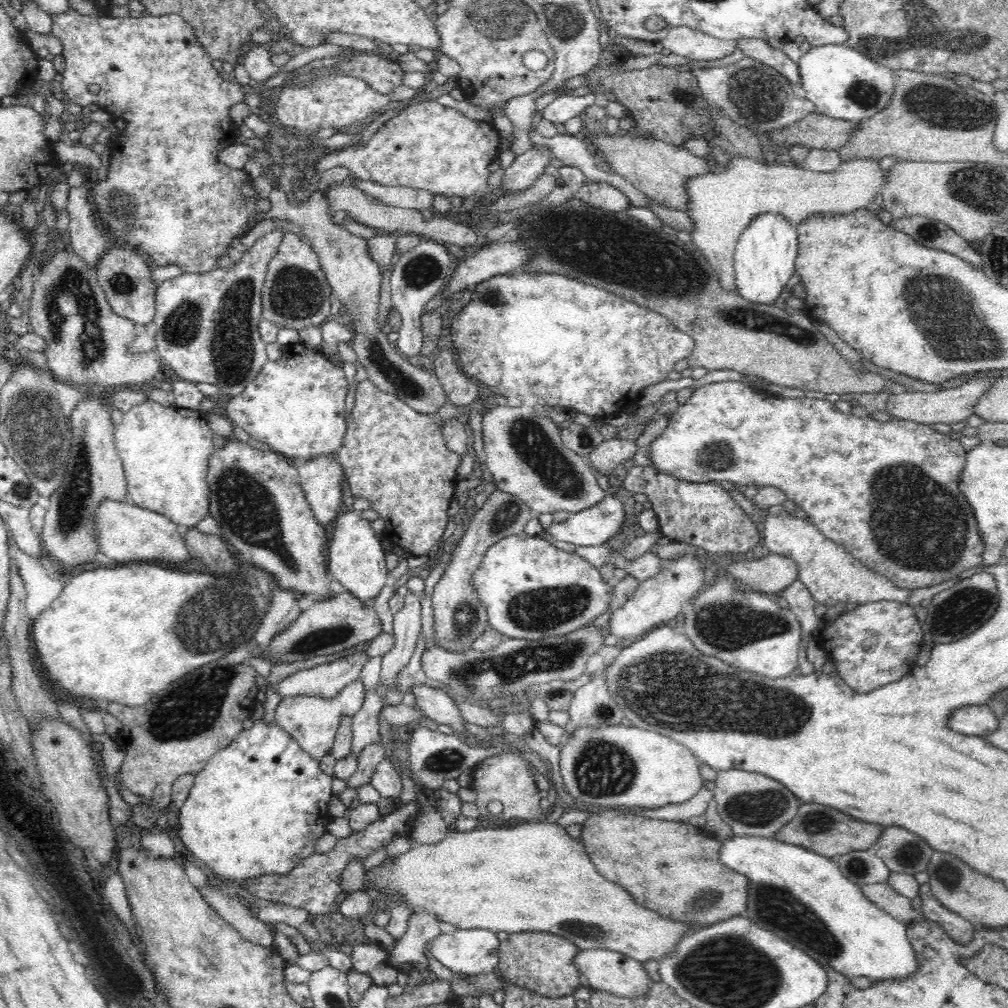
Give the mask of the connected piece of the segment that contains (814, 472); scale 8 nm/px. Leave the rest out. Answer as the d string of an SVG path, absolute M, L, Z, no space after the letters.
M723 381L710 383L694 389L687 395L681 405L671 414L671 419L664 431L651 442L649 456L653 466L660 472L671 474L678 481L685 483L718 483L722 481L735 483L738 486L756 485L759 487L774 486L784 492L787 499L794 501L797 512L814 524L823 535L842 546L853 558L874 572L884 575L902 589L928 588L942 584L946 580L958 578L964 570L980 564L985 545L980 537L972 508L964 494L959 490L960 472L966 466L966 450L958 439L936 431L930 425L911 420L891 419L880 422L868 417L858 417L851 413L840 413L830 401L817 398L783 398L771 396L767 392L754 391L741 381Z

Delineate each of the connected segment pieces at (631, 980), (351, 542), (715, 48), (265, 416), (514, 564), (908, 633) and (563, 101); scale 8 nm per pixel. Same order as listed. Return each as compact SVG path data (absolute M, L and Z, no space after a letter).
M578 950L574 960L585 984L591 989L630 999L640 999L651 990L653 982L642 963L625 954L612 950Z
M356 510L341 513L336 519L328 554L328 573L333 581L340 582L346 591L365 603L375 599L391 578L386 569L383 544L372 529L372 522L362 519L360 513Z
M686 26L672 28L661 41L672 54L698 62L720 60L734 53L736 41L724 41Z
M302 342L289 344L285 353L276 361L269 360L260 374L223 407L228 420L240 426L258 442L268 444L269 450L283 455L289 460L296 458L310 460L316 456L332 456L342 446L348 421L344 415L344 399L349 391L348 381L342 368L334 365L320 350L305 347Z
M526 533L508 536L496 542L485 553L472 581L479 601L489 616L489 625L508 639L540 640L572 633L604 614L613 597L613 584L608 584L602 578L600 569L592 567L576 553L565 552L550 545L542 536L530 536Z
M878 601L858 605L852 611L840 615L834 623L826 623L823 630L820 647L828 654L828 658L835 662L837 675L859 693L870 692L879 686L900 680L909 673L916 666L916 658L919 658L918 654L927 639L927 634L917 620L916 607L898 601Z
M571 92L559 93L555 100L541 111L542 118L553 123L565 123L584 113L588 106L594 106L594 102L596 102L596 97L592 92L584 96L574 96Z

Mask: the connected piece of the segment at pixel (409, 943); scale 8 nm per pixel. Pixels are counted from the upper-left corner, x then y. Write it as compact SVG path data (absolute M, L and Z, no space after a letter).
M420 910L414 912L408 922L408 930L404 936L396 940L390 948L389 960L394 966L405 966L413 963L424 967L429 966L426 944L436 936L448 931L446 923L442 922L432 911Z

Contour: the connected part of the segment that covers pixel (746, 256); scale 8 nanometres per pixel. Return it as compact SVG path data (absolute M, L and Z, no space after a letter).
M775 212L756 216L740 234L735 250L735 279L742 298L756 304L774 304L795 272L799 242L797 227Z

